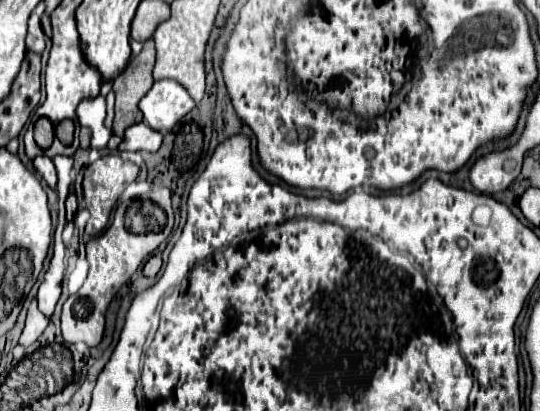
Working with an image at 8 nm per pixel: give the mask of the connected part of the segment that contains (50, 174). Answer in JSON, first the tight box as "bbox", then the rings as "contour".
{"bbox":[34,155,56,187],"contour":[[[36,155],[34,157],[34,167],[38,169],[38,173],[44,177],[44,181],[50,185],[50,187],[56,187],[56,169],[54,169],[54,163],[50,157],[46,155]]]}

